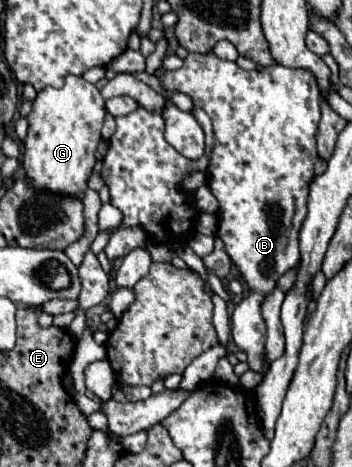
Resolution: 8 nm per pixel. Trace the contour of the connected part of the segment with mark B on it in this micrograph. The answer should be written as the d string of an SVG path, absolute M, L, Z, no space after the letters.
M188 54L180 70L156 72L162 86L168 90L180 90L194 98L194 106L202 108L214 126L214 150L210 164L210 188L220 202L220 224L218 236L222 238L226 252L238 266L242 278L250 286L252 294L236 304L232 314L232 338L240 350L248 354L248 364L256 372L264 372L264 340L266 324L260 314L264 296L276 286L276 280L300 260L298 232L304 222L308 184L314 176L316 154L316 128L320 120L320 88L318 80L310 70L268 66L264 70L242 70L236 62L226 62L210 54Z

